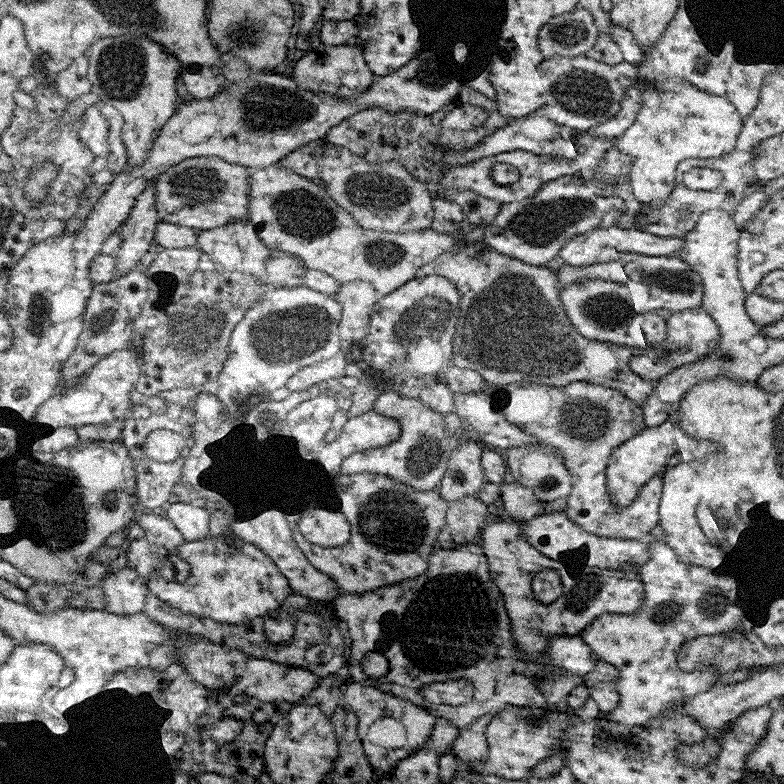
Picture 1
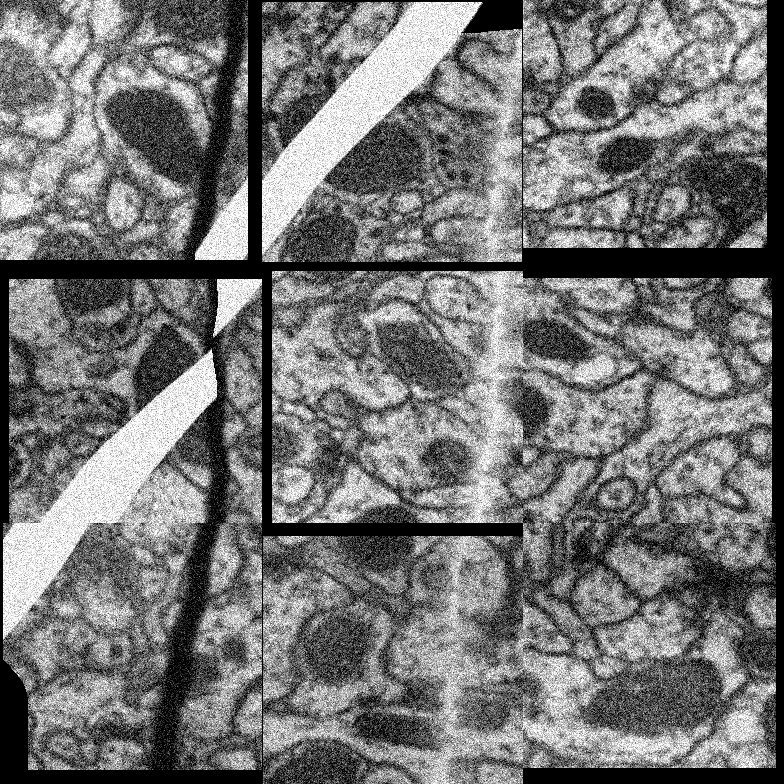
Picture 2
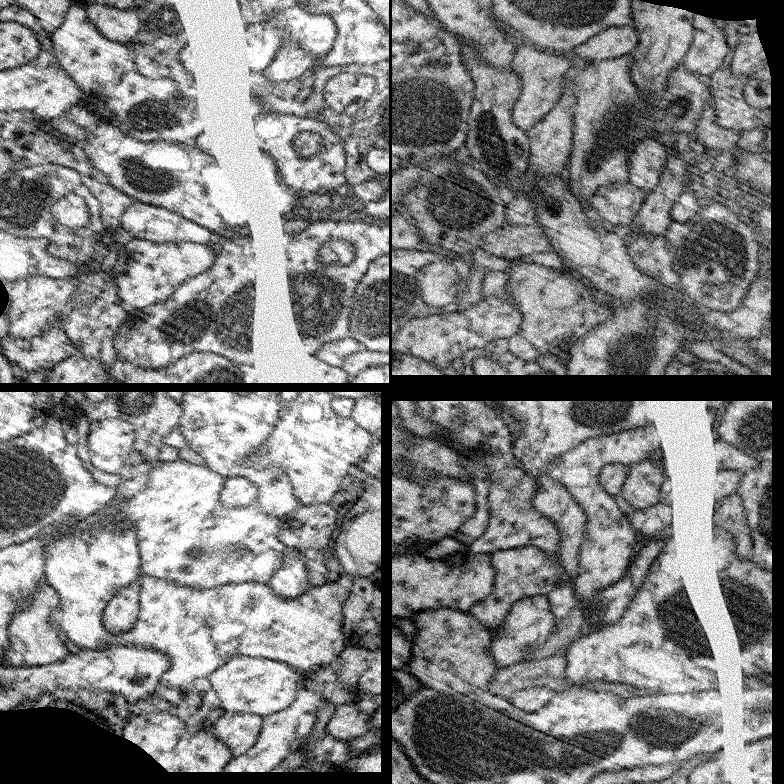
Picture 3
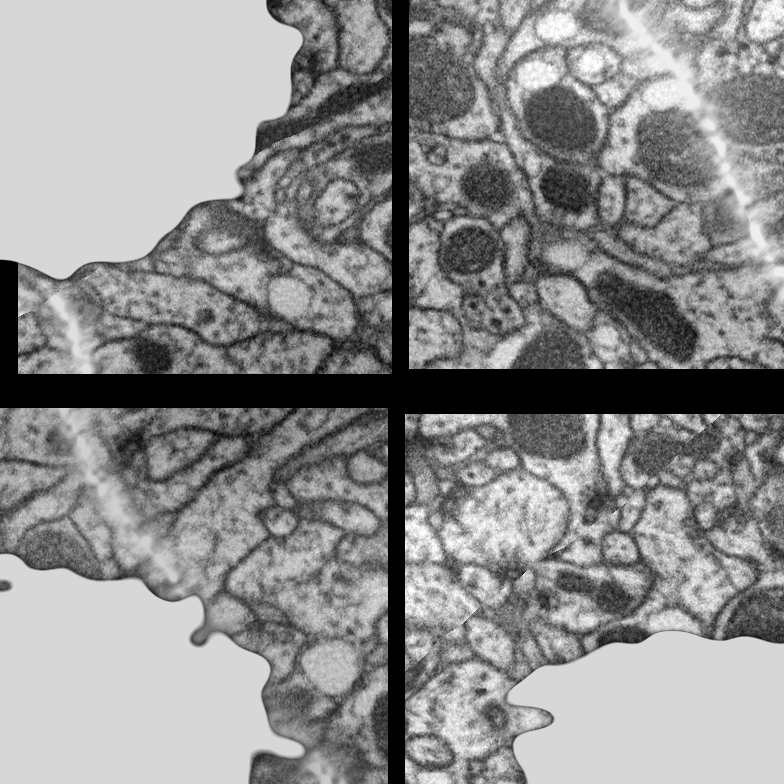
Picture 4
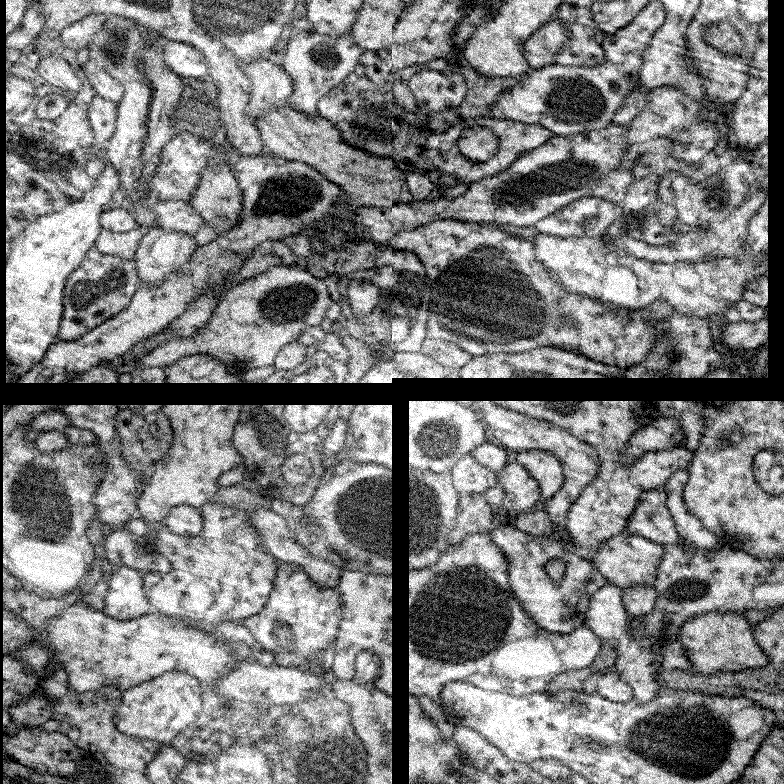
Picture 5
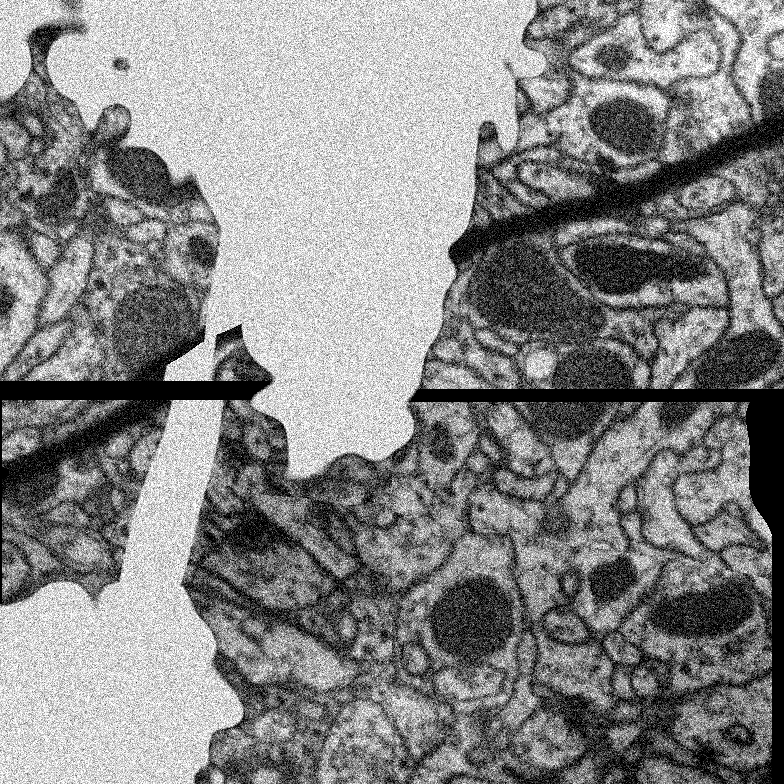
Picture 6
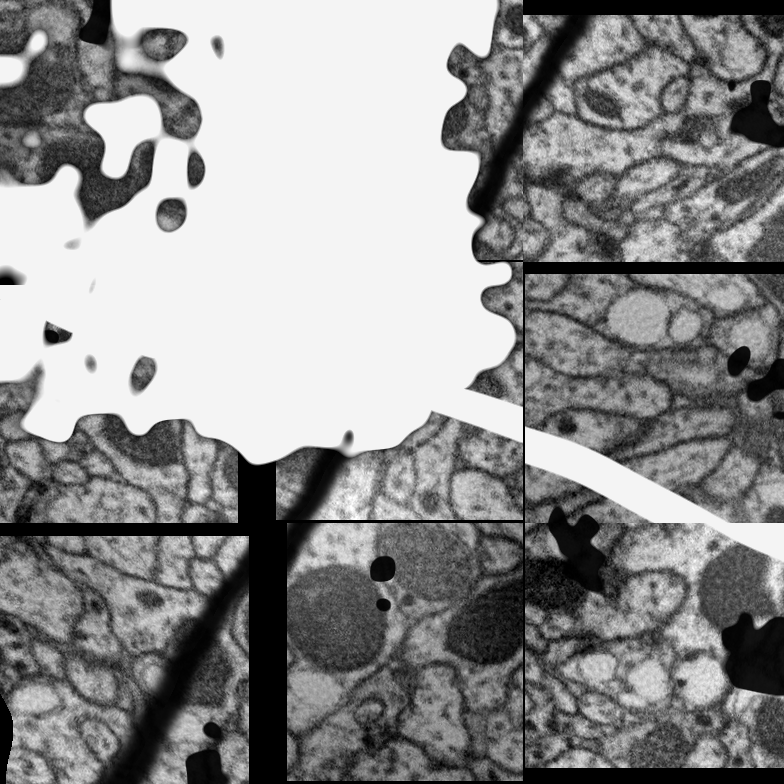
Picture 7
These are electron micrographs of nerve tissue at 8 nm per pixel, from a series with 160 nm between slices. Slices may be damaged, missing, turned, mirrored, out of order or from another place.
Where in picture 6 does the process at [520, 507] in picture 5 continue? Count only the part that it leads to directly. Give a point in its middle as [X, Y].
[540, 489]

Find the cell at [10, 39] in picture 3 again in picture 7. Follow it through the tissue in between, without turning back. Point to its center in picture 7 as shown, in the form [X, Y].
[628, 98]

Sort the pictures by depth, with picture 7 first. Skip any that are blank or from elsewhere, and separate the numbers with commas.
7, 4, 2, 3, 5, 1, 6

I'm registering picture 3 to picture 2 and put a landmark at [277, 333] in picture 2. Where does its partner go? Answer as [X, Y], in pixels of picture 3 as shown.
[522, 280]

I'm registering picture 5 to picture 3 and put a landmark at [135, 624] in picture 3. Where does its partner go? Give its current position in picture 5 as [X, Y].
[267, 652]

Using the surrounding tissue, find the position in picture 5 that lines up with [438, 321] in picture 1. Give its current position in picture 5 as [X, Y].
[413, 290]

